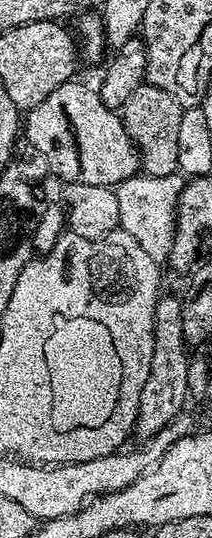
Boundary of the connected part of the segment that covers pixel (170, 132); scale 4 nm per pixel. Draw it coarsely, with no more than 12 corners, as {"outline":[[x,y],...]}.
{"outline":[[139,86],[124,127],[150,177],[178,170],[181,106],[170,92]]}

